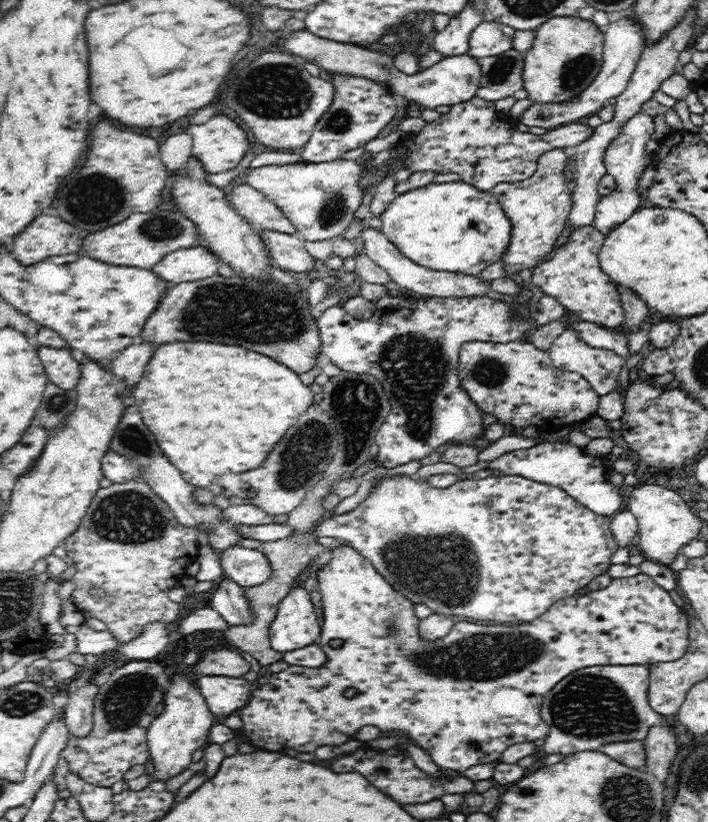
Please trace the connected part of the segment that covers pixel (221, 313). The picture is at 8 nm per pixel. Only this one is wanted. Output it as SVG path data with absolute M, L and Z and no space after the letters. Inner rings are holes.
M236 274L234 277L222 277L221 275L216 275L215 277L205 278L203 281L196 282L183 282L177 285L171 284L167 293L163 296L162 301L157 306L157 309L147 318L145 322L143 331L139 338L140 342L150 343L156 348L160 344L168 344L168 342L216 342L216 344L232 344L232 346L242 346L242 348L252 348L252 352L260 352L260 354L266 354L270 356L272 360L288 366L290 370L294 370L296 374L306 373L312 370L316 365L322 365L321 352L321 338L319 326L317 325L317 319L312 316L311 309L312 305L308 302L308 297L302 295L303 288L301 288L296 282L290 282L289 284L284 284L276 279L266 280L256 280L255 278L246 278L245 276L239 276Z

